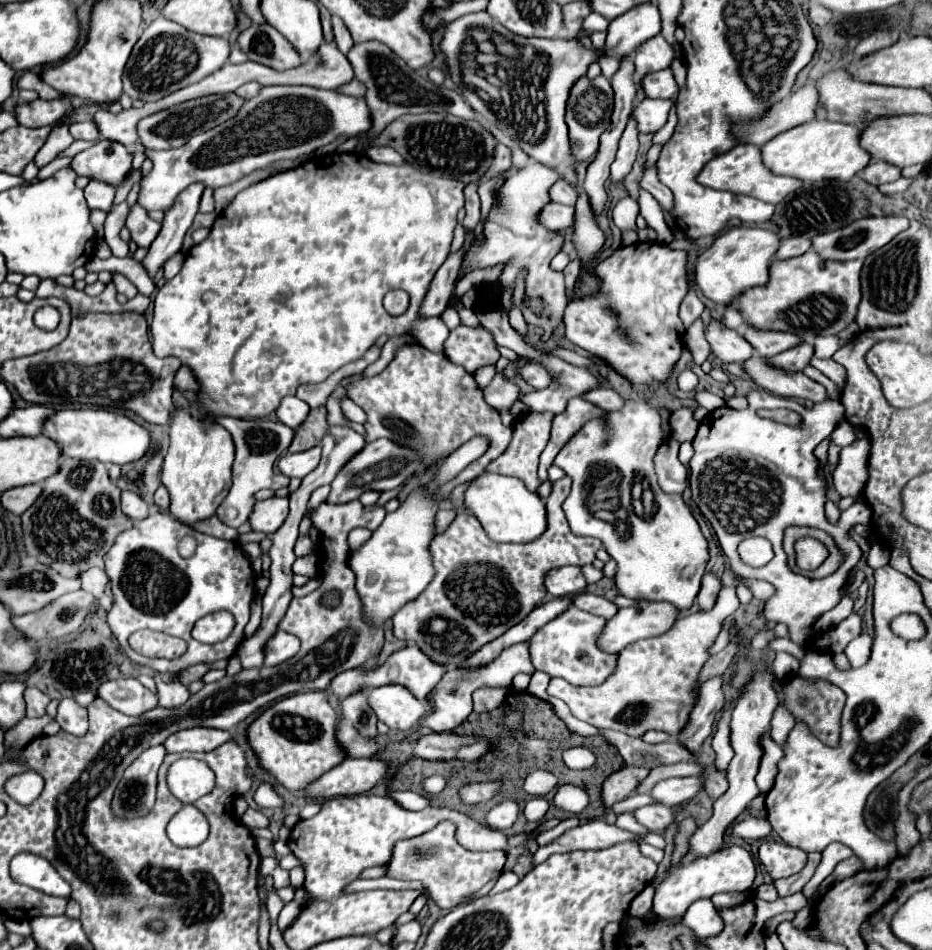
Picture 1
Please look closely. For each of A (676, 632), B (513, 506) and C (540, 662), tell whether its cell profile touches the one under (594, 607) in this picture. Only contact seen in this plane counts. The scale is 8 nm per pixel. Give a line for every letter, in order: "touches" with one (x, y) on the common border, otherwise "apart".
A: apart
B: apart
C: touches (590, 612)

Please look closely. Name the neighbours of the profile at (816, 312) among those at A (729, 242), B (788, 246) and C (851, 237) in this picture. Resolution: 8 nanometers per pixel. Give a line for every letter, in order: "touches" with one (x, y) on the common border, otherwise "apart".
A: touches (756, 286)
B: touches (792, 257)
C: touches (833, 259)

